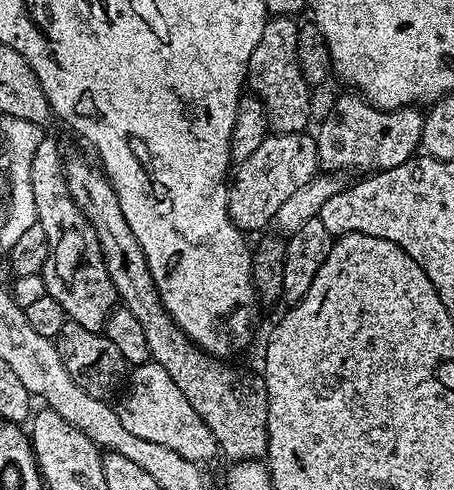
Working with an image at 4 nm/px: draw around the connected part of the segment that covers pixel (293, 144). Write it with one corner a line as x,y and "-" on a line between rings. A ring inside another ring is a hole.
301,131
288,135
268,134
267,139
261,141
260,147
244,163
234,168
227,193
231,220
244,233
262,232
262,227
274,220
282,203
292,193
297,193
301,185
314,179
319,170
319,154
314,134

